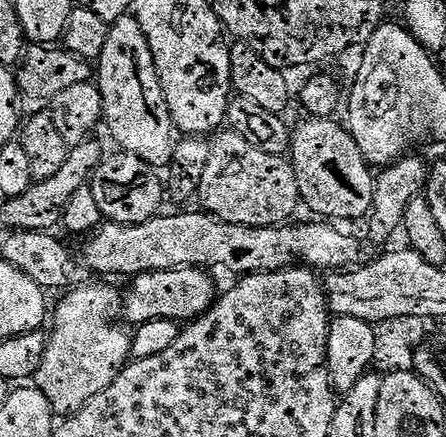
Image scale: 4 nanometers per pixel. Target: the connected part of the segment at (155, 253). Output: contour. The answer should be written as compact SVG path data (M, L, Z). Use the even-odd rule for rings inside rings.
M197 211L170 216L157 214L138 224L101 223L85 239L83 263L89 271L122 274L125 278L187 267L224 268L236 273L236 276L245 276L276 272L297 264L311 270L342 270L353 265L358 256L357 242L348 233L341 232L338 229L341 227L330 222L287 222L273 228L252 228L224 223L209 213Z

